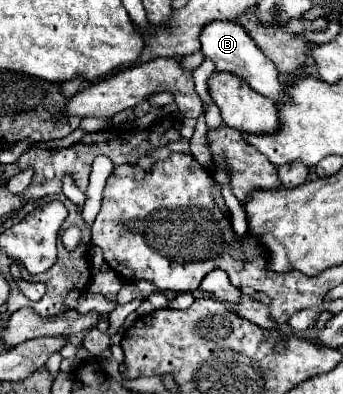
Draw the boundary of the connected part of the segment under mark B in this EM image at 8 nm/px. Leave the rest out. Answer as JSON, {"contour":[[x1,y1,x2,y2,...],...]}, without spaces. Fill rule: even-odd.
{"contour":[[212,21,212,25,204,27,204,31,200,35,200,43,202,43,204,57,214,61,216,71,232,73,232,75,244,79,254,91,272,99,274,103,286,103,290,99,288,93,284,91,284,83,280,83,280,79,278,79,276,65,258,49,258,45,252,41,252,37,248,35,248,31,242,25,232,23,232,21]]}

